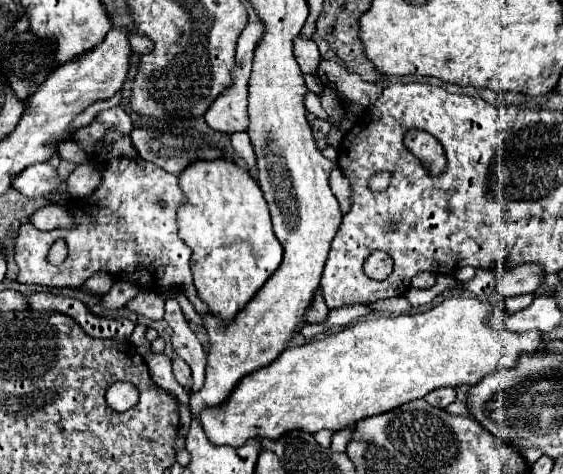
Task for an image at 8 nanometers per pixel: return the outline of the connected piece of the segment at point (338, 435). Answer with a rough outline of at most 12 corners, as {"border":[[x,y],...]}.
{"border":[[351,430],[335,432],[331,452],[345,452]]}

